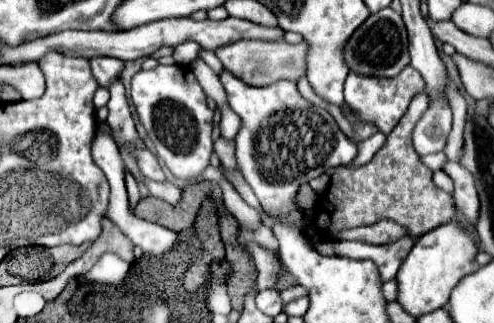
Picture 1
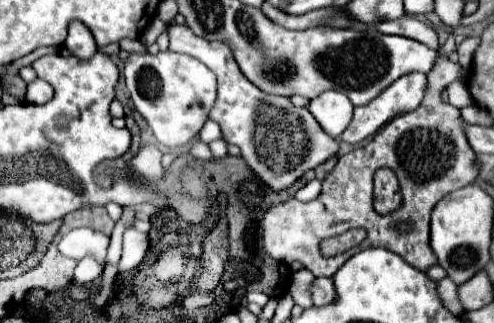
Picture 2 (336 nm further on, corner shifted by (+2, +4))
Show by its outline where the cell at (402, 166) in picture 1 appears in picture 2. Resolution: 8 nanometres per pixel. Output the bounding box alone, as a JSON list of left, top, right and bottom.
[262,36,478,276]

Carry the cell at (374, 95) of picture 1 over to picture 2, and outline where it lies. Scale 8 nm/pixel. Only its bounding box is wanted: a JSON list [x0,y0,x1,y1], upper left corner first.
[340,72,426,144]

